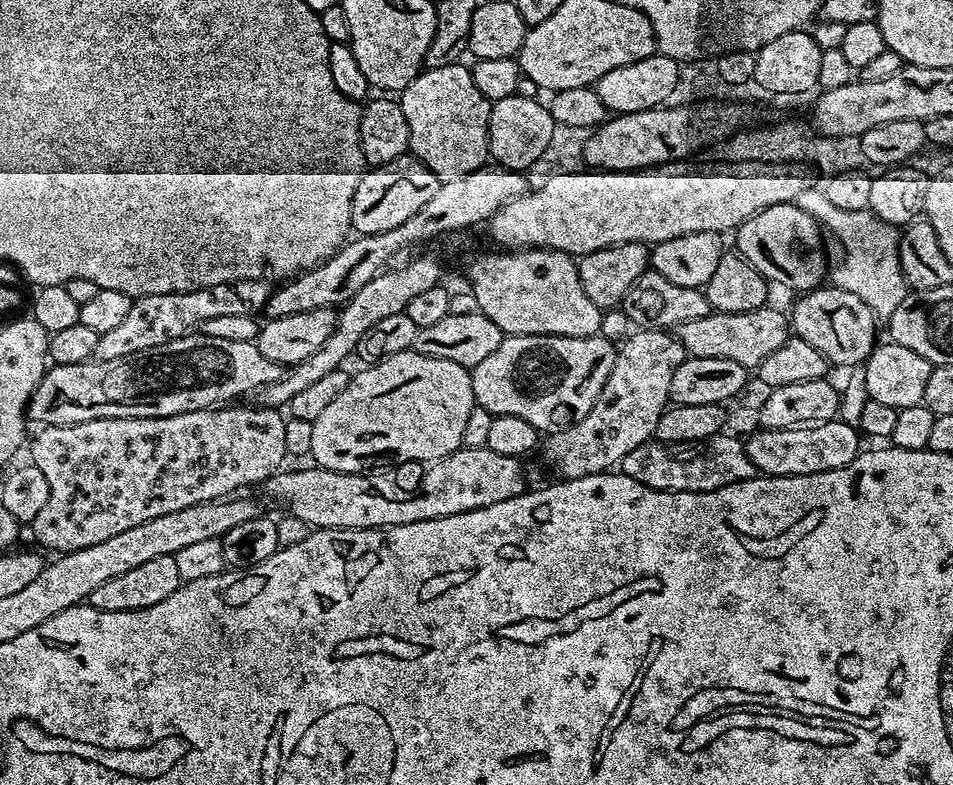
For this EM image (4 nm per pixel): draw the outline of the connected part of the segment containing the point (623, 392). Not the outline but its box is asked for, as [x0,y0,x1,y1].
[543,331,686,480]

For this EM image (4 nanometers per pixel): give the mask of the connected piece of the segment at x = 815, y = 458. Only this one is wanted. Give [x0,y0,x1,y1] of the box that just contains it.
[744,418,862,476]

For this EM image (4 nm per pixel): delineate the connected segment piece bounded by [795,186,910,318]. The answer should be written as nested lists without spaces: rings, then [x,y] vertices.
[[[806,186],[802,194],[798,194],[795,204],[806,214],[820,221],[829,233],[832,231],[840,243],[841,250],[844,251],[840,265],[831,269],[831,283],[842,290],[850,290],[850,294],[858,294],[858,298],[862,298],[862,302],[866,302],[866,306],[870,306],[870,310],[878,318],[892,316],[910,291],[907,282],[904,281],[902,266],[898,262],[900,232],[867,210],[838,210],[838,206],[833,206],[827,200],[824,189],[820,186]]]

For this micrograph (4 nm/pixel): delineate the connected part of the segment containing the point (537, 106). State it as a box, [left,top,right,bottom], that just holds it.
[488,95,554,173]

